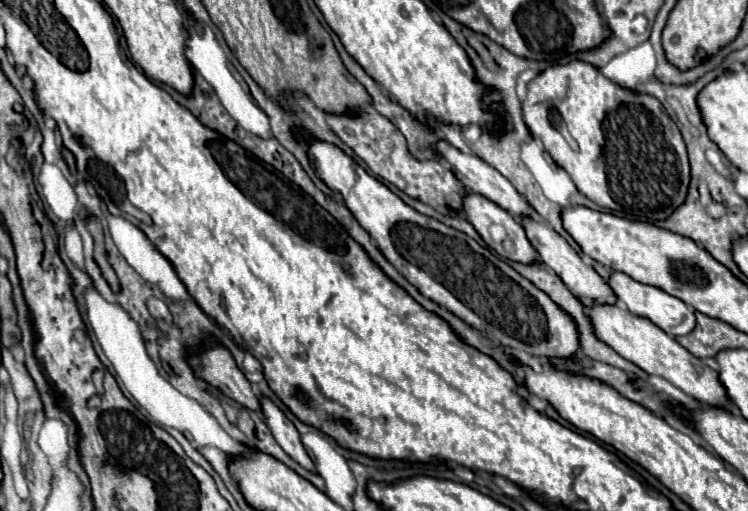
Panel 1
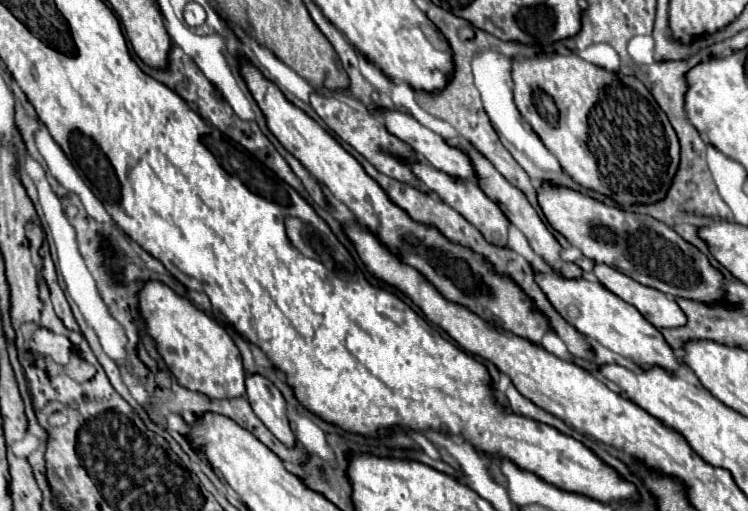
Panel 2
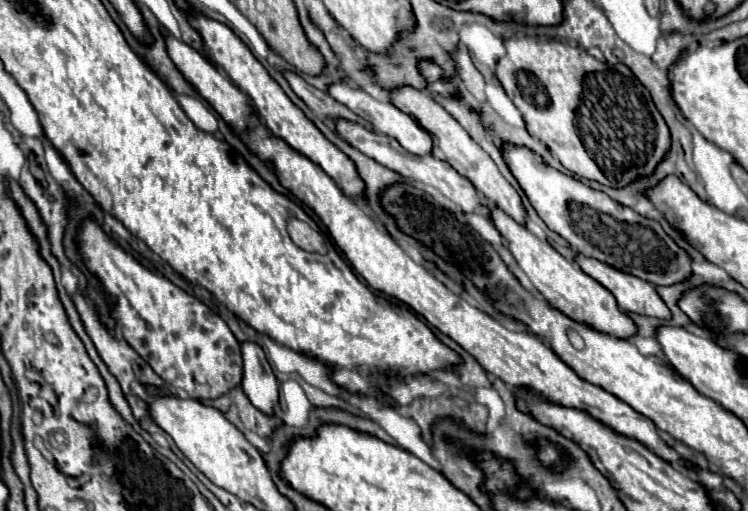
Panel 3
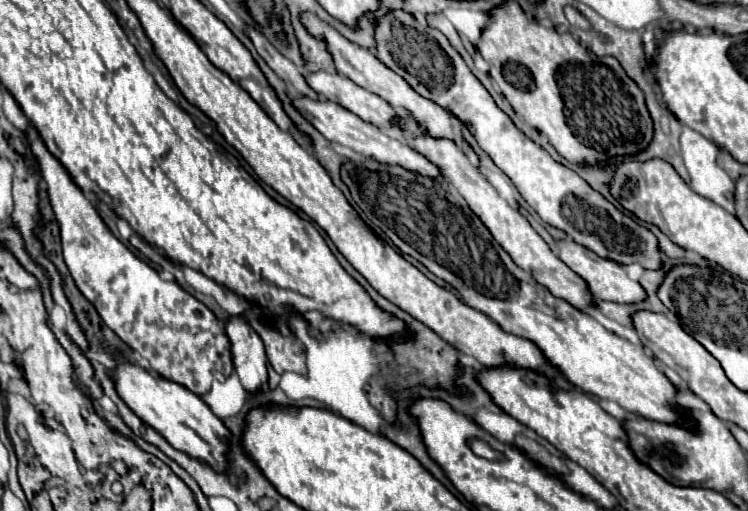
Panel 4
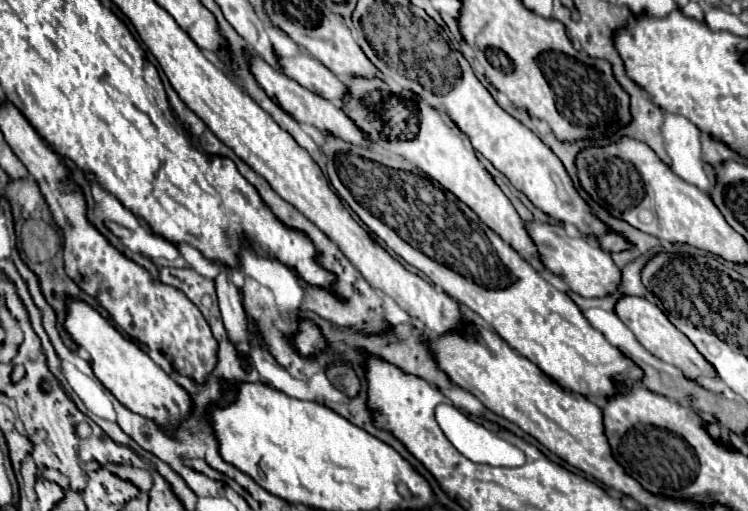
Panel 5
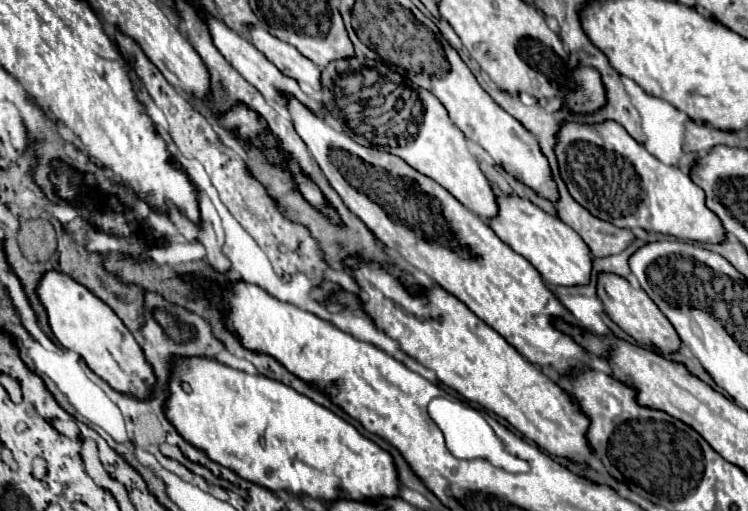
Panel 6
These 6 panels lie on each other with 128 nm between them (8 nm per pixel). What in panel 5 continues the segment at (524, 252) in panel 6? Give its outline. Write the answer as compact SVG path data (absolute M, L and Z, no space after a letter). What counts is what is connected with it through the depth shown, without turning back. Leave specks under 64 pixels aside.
M538 220L524 222L524 228L538 250L538 260L546 270L550 270L554 276L560 276L572 292L592 298L592 296L606 296L612 294L620 282L620 270L612 262L610 254L604 252L596 242L584 238L584 236L568 236L562 226L556 224L544 224Z

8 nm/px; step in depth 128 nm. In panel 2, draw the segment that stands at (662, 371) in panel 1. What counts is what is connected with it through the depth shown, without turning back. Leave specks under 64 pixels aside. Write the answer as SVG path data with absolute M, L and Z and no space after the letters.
M532 266L534 280L546 294L546 298L552 302L552 306L560 312L560 316L569 324L572 324L580 334L598 340L604 348L636 362L638 366L660 366L668 372L674 372L680 362L676 360L674 352L670 346L664 342L662 334L658 328L654 328L640 312L620 300L616 294L612 294L608 288L604 288L600 282L590 282L586 278L566 278L564 274L552 270L552 272L542 272Z

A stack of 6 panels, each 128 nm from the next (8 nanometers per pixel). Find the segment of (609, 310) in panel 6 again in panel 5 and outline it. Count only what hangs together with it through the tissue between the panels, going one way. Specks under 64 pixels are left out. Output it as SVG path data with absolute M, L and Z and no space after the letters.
M620 296L616 306L614 306L614 312L616 316L632 330L632 334L636 336L636 340L650 352L654 354L656 358L680 368L688 378L696 378L700 374L704 376L716 376L714 368L704 360L704 356L694 348L694 344L666 318L666 314L652 302L648 302L646 298L640 298L640 296Z

